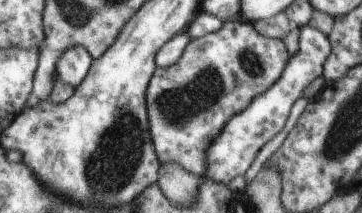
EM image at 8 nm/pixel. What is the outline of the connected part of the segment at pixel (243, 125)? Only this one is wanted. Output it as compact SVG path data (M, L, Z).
M307 25L299 28L297 52L290 56L289 66L285 66L285 78L281 78L281 82L277 82L273 90L267 90L261 98L257 98L257 102L253 102L249 110L245 109L231 118L225 125L224 132L209 146L208 173L205 174L207 179L225 185L236 176L243 175L262 146L282 130L292 104L302 96L309 82L322 74L323 64L331 54L327 37Z

